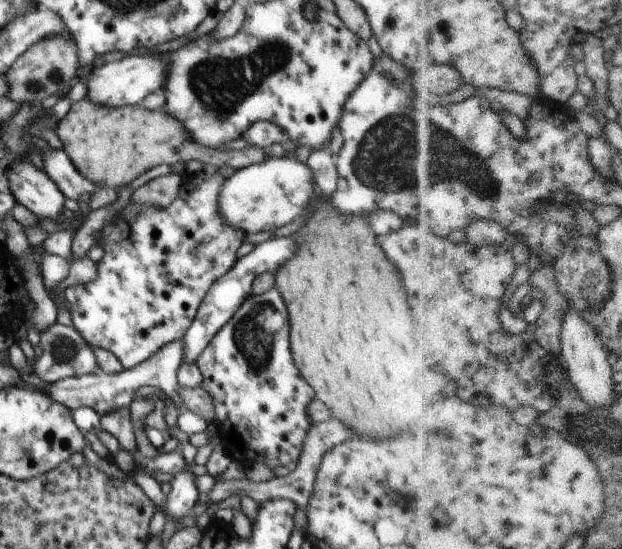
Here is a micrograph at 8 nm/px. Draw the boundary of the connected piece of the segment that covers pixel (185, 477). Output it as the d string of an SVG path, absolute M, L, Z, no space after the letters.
M187 463L186 470L173 476L171 483L171 492L167 495L165 513L173 517L175 521L181 521L185 515L193 512L195 503L197 503L199 490L196 486L196 477L189 470Z

